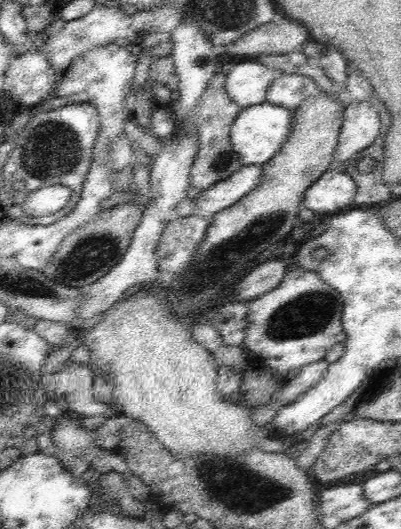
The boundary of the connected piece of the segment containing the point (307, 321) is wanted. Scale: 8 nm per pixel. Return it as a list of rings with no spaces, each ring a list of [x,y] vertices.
[[[299,266],[288,270],[283,281],[267,293],[245,302],[247,304],[247,327],[242,346],[261,361],[261,367],[273,369],[285,381],[295,377],[300,369],[309,363],[323,359],[325,354],[337,343],[337,335],[342,329],[344,303],[336,289],[327,285],[315,271],[307,271]]]

